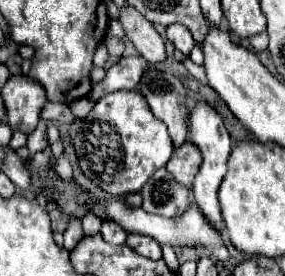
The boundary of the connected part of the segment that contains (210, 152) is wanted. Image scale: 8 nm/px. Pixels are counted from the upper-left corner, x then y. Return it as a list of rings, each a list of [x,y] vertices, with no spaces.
[[[197,103],[197,105],[191,107],[191,111],[189,111],[189,137],[193,139],[193,143],[197,143],[197,147],[203,153],[203,163],[201,163],[201,169],[199,169],[195,183],[193,183],[195,203],[201,209],[203,217],[219,233],[223,233],[225,225],[223,225],[223,217],[221,217],[221,209],[219,209],[217,191],[219,191],[219,185],[221,185],[225,171],[227,171],[227,159],[229,159],[229,153],[231,153],[231,137],[229,137],[225,125],[223,125],[221,115],[215,109],[211,109],[207,103]]]

